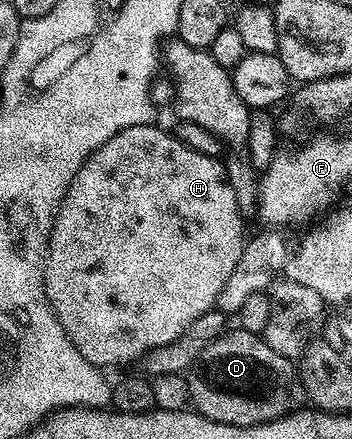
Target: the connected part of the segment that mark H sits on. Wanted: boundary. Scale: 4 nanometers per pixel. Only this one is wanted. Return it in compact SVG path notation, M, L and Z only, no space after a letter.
M153 123L135 125L131 129L123 129L115 133L107 141L91 153L83 161L79 173L71 181L63 201L59 205L57 215L53 218L53 232L49 234L49 245L45 256L45 296L57 314L57 320L71 337L75 349L87 357L93 366L108 369L112 363L121 363L124 359L133 359L159 345L165 345L178 339L184 331L192 327L193 322L214 310L217 294L221 292L223 281L231 275L231 269L239 261L239 253L243 253L247 242L245 223L241 220L243 209L237 203L237 194L229 178L225 176L225 165L220 158L203 153L195 153L195 149L187 149L187 145L179 142L176 134L164 131Z

